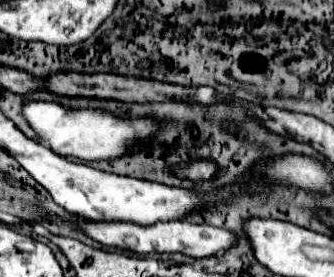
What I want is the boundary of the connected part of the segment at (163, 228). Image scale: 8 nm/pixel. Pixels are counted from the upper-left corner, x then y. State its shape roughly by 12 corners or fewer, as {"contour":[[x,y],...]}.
{"contour":[[188,221],[88,223],[78,227],[106,247],[182,253],[226,253],[236,235]]}

